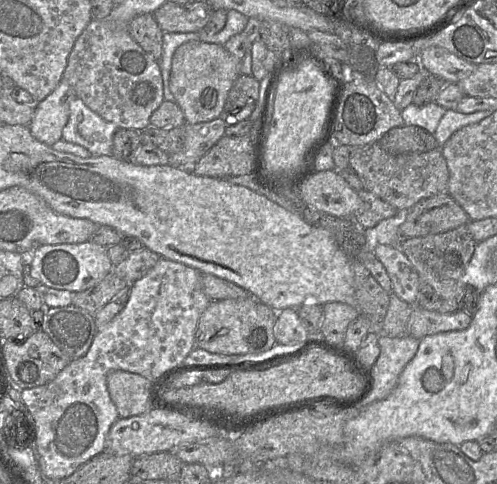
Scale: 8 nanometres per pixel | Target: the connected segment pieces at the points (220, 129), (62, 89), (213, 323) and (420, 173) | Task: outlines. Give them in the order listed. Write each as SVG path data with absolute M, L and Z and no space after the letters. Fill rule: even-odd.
M219 117L210 122L185 124L184 148L168 157L168 165L193 172L196 163L225 135L226 123Z
M62 78L56 89L36 104L33 118L28 125L32 136L49 146L60 140L69 119L69 104L74 98L78 97Z
M254 296L244 299L213 300L202 313L197 324L194 333L195 347L202 348L208 352L226 355L262 353L271 349L276 343L274 336L276 320L277 312Z
M373 143L351 149L349 168L357 174L366 191L398 211L407 211L422 199L448 194L449 171L439 149L393 155L385 152L378 143Z

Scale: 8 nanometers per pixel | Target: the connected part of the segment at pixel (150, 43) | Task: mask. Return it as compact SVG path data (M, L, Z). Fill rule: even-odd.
M142 14L133 18L126 30L131 37L155 60L160 60L163 52L164 32L153 14Z

